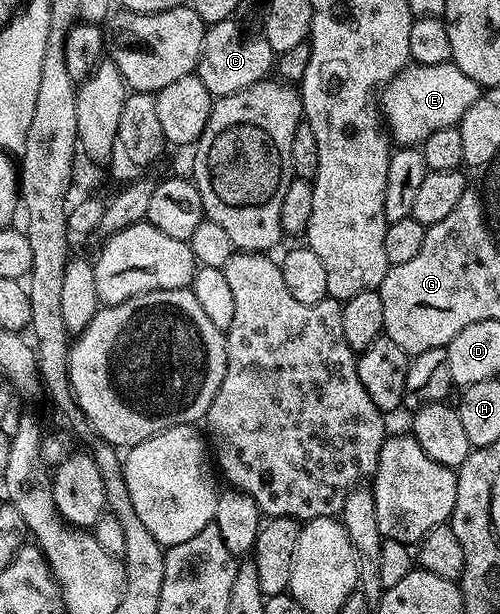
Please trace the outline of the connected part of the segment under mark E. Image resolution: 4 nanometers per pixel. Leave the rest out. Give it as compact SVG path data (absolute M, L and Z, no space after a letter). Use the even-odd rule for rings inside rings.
M448 61L442 64L407 64L381 87L380 93L382 93L382 110L386 113L384 122L388 127L389 137L395 143L398 141L399 147L417 147L425 142L428 136L432 136L432 132L436 132L440 128L457 126L458 121L464 116L464 112L468 112L468 108L472 108L472 104L478 99L480 87L468 76L464 76L464 72L460 72L458 66Z

